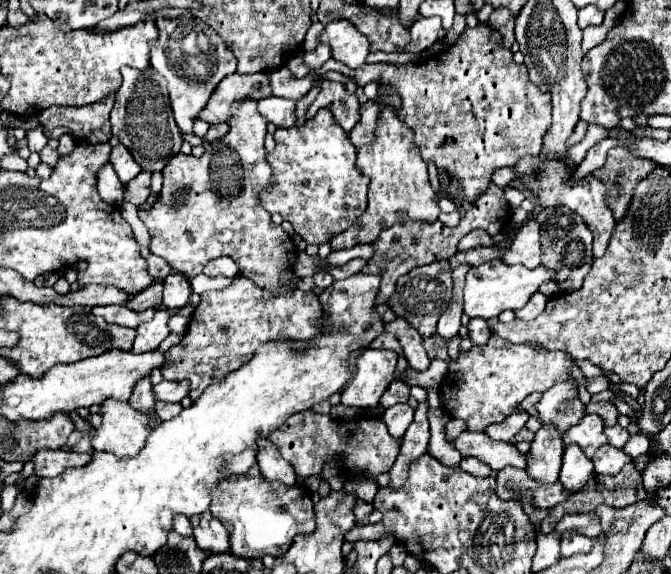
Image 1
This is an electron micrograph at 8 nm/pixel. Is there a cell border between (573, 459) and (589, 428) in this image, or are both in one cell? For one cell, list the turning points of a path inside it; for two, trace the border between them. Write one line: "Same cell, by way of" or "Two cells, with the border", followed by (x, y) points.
Two cells, with the border (565, 446), (575, 443), (578, 447), (580, 447), (580, 449), (582, 449), (584, 455), (586, 455), (587, 458), (592, 459)

